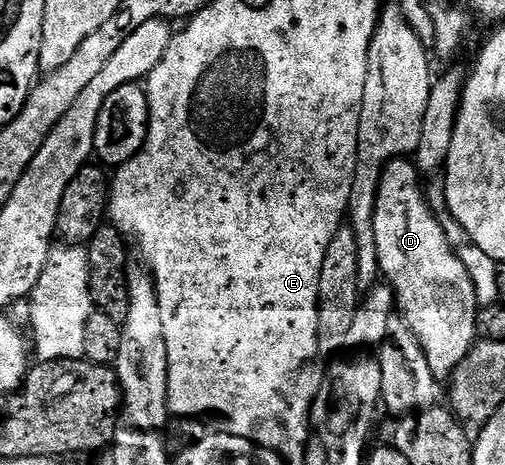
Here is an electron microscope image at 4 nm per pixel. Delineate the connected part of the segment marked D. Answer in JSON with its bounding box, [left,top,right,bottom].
[375,159,479,375]

